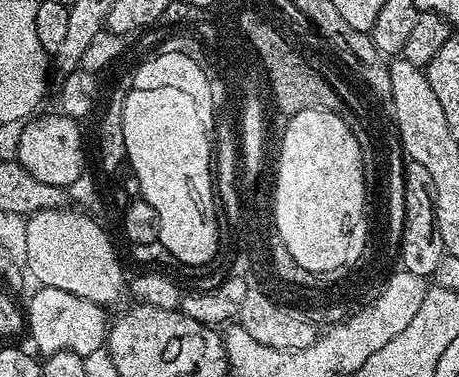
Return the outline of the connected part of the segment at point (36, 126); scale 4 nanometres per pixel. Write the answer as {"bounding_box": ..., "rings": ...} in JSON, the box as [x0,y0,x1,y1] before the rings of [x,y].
{"bounding_box":[16,113,87,189],"rings":[[[60,113],[40,115],[30,118],[20,128],[22,131],[17,139],[16,162],[20,163],[23,169],[27,169],[27,173],[31,173],[35,181],[69,189],[69,179],[75,179],[87,171],[87,152],[82,147],[81,125],[75,119]]]}

